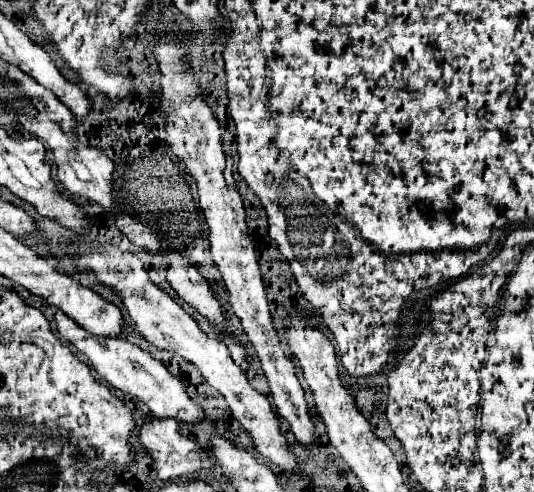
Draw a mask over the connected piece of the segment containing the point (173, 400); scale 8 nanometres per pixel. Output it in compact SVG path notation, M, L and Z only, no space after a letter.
M55 309L55 323L59 327L59 335L67 343L71 343L77 351L87 355L89 365L97 371L97 375L101 379L105 379L109 385L123 391L125 395L133 395L133 397L141 399L157 419L173 417L177 421L189 421L189 423L197 423L203 419L201 407L195 405L187 397L183 383L177 377L173 377L157 359L153 359L149 351L143 351L141 347L137 347L121 337L93 335L93 333L85 331L81 325L77 325L77 321L73 321L61 309Z

